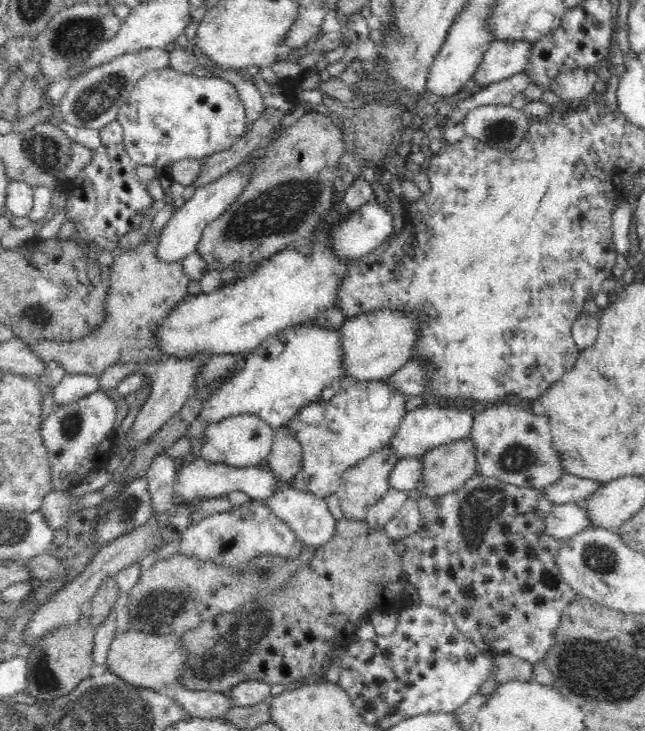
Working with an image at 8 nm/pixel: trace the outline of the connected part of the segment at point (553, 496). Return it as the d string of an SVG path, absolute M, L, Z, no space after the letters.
M566 473L557 483L547 486L542 491L545 491L545 498L552 504L558 505L583 502L584 499L594 494L600 486L601 484L598 481Z

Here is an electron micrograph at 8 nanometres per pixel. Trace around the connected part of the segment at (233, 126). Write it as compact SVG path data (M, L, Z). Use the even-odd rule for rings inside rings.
M170 66L140 76L116 119L123 128L124 149L132 161L155 168L228 150L246 132L245 106L231 82L182 74Z

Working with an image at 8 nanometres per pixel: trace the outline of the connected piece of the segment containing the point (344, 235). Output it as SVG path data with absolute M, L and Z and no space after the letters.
M368 202L333 226L329 248L339 256L338 260L358 261L378 248L393 231L392 211L386 204Z

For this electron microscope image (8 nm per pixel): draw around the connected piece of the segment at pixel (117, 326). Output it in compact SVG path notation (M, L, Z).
M159 234L150 242L138 243L136 247L116 246L110 250L113 265L108 272L110 290L104 300L104 324L80 340L67 343L40 340L34 351L43 364L54 360L68 374L100 376L107 366L115 364L162 361L164 356L159 352L155 332L171 310L188 298L186 288L191 280L183 271L182 260L161 262L156 254L158 243Z

